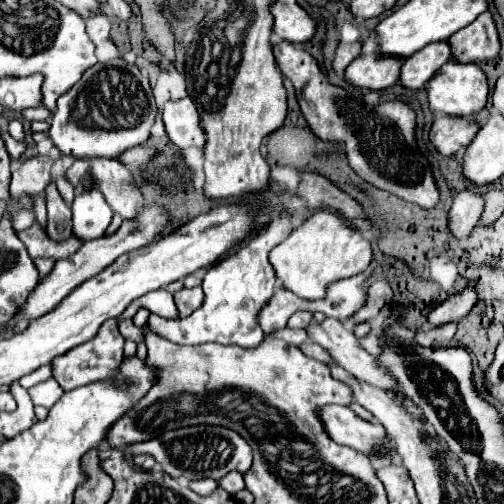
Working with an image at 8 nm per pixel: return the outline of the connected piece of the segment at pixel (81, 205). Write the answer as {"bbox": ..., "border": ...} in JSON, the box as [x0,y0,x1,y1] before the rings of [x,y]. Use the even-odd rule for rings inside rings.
{"bbox":[74,190,108,240],"border":[[[100,190],[82,192],[74,198],[74,234],[80,240],[102,238],[108,228],[108,204]]]}

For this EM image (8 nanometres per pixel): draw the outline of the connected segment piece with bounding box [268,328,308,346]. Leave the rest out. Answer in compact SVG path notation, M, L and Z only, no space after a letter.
M282 328L282 330L272 332L272 334L268 334L268 336L282 338L284 342L290 342L290 344L296 344L296 346L300 346L300 344L302 344L302 342L308 338L306 330L292 330L292 328Z

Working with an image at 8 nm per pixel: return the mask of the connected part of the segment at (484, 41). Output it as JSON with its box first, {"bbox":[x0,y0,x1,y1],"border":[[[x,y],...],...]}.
{"bbox":[448,14,500,64],"border":[[[480,14],[472,24],[452,34],[448,38],[448,44],[452,50],[452,62],[470,64],[496,58],[496,54],[500,52],[500,42],[492,14]]]}

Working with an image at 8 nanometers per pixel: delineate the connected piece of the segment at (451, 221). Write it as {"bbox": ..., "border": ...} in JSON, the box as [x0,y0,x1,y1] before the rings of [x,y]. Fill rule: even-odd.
{"bbox":[448,190,484,240],"border":[[[468,190],[454,196],[454,204],[448,212],[448,230],[454,238],[464,240],[472,234],[476,222],[480,220],[484,200]]]}

